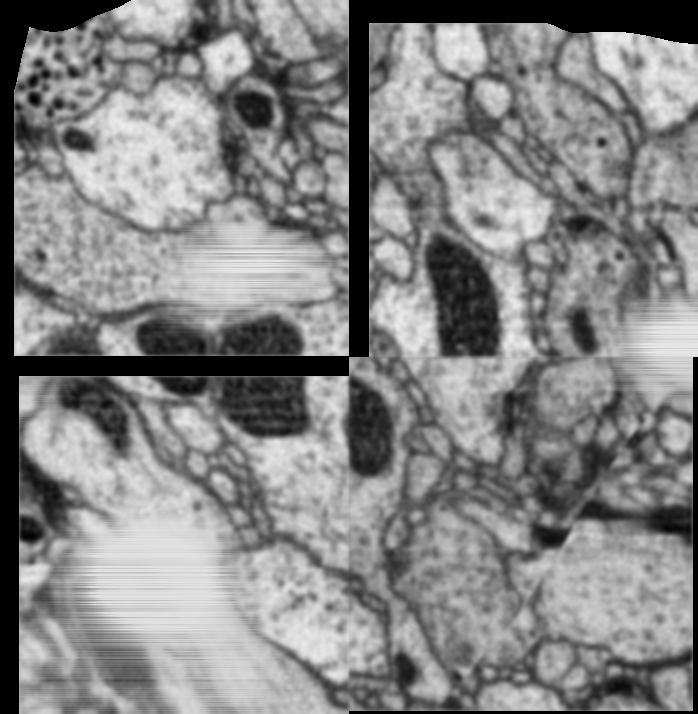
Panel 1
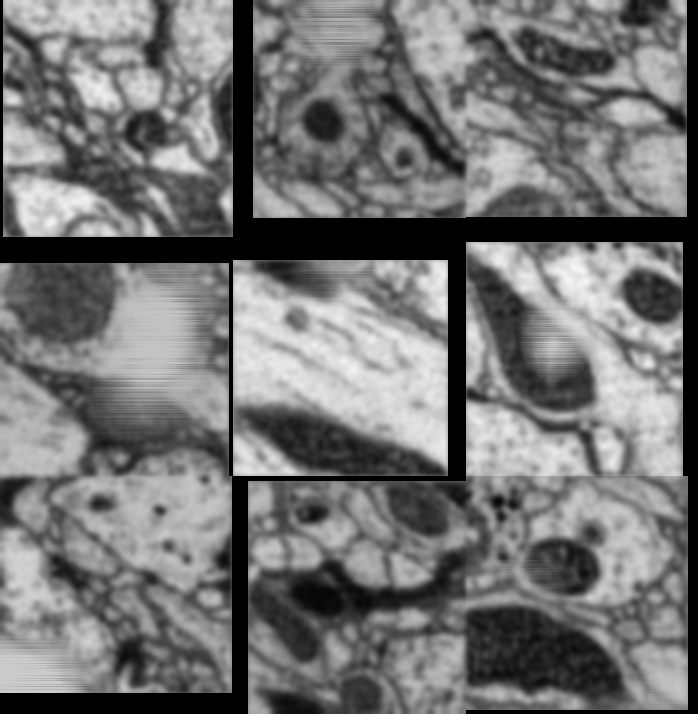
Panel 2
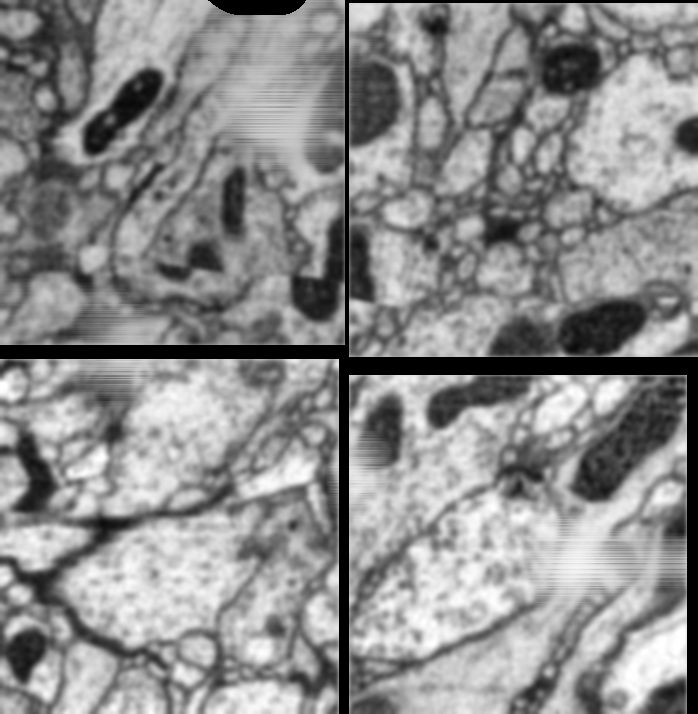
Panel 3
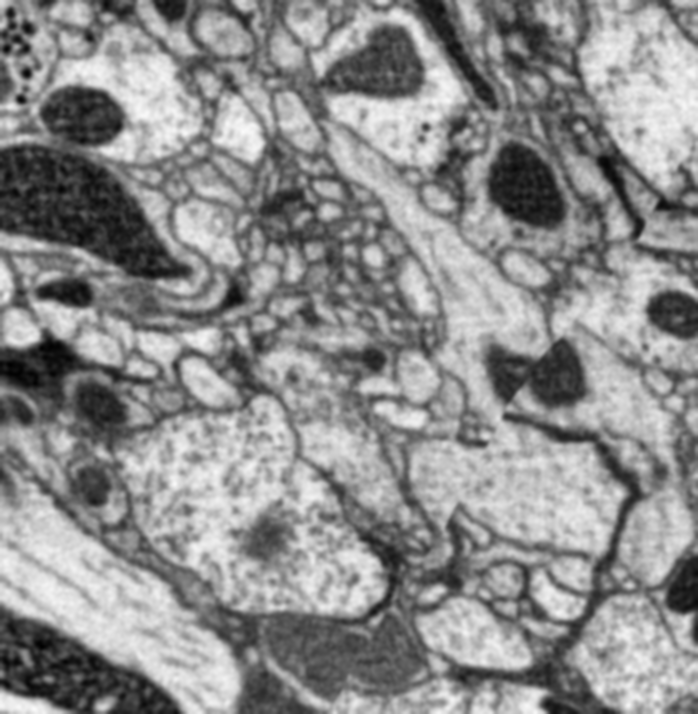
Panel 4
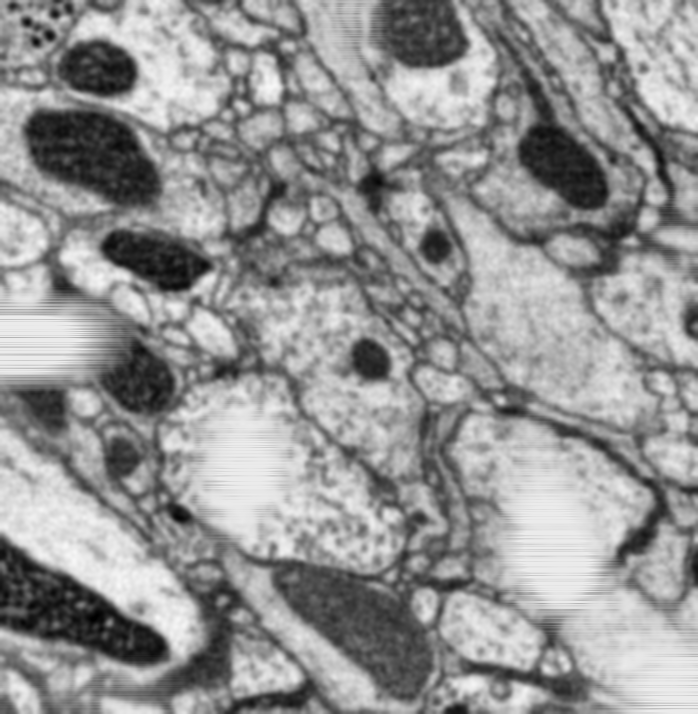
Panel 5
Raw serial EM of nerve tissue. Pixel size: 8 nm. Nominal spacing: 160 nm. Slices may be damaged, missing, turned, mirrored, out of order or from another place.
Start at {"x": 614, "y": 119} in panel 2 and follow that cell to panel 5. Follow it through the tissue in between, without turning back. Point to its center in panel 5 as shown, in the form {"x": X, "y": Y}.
{"x": 439, "y": 387}

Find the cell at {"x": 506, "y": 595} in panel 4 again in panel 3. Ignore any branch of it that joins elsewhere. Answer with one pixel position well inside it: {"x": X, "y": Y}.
{"x": 256, "y": 631}

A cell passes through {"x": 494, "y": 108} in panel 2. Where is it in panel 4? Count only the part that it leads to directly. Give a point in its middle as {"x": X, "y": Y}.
{"x": 197, "y": 373}

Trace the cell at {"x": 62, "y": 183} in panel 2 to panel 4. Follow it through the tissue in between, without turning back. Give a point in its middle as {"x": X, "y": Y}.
{"x": 496, "y": 704}

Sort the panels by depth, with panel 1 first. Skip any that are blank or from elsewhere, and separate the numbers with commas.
1, 3, 5, 4, 2

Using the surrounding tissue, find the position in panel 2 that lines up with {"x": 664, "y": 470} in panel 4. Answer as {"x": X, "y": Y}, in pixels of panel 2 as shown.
{"x": 659, "y": 454}

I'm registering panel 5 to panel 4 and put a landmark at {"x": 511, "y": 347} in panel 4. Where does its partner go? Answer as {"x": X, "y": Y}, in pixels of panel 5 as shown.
{"x": 537, "y": 313}

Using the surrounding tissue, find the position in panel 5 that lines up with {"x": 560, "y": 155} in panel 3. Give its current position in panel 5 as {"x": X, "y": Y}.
{"x": 224, "y": 78}

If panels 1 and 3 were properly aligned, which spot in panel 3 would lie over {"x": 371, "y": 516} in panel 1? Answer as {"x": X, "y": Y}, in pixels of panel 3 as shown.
{"x": 375, "y": 506}

